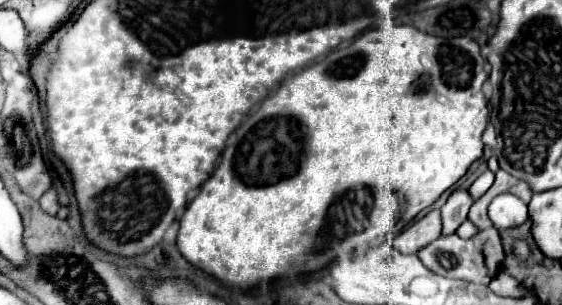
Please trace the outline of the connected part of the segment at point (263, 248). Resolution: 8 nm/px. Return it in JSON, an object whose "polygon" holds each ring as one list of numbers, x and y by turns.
{"polygon":[[387,23,387,25,381,25,381,27,377,27,377,29,371,29,371,31,363,33,359,39,355,39,355,41,353,41,351,45,347,45,347,47,353,47,353,49,337,49,337,51,331,51,331,53,327,53,321,61,317,61,315,65,311,65,311,67,307,67,305,71,301,71,301,73,293,75,291,79,283,81,283,85,277,89,277,93,271,95,271,97,267,97,267,99,261,103,261,107,259,107,243,125,237,127,237,131,235,131,235,133,237,133,237,141,235,141,233,145,227,145,227,147,223,149,219,167,213,171,213,175,211,175,211,177,207,179,207,183,201,187,199,195,187,205,187,211,185,211,183,217,181,217,181,227,179,227,179,235,177,235,177,247,179,247,179,251,183,253,183,257,185,257,189,263,193,263,195,267,203,269,205,273,213,275,213,277,217,277,219,281,225,281,225,283,231,285,231,287,243,287,243,289,253,287,253,285,259,285,261,281,269,281,269,279,275,279,275,277,289,277,289,279,291,279,291,277,297,277,297,275,301,275,301,273,313,273,313,271,323,269,325,265,329,265,329,263,331,263,335,257,339,257,339,255,357,253,357,251,361,251,361,249,365,249,365,247,371,247,371,245,377,245,377,243,385,241,387,235,393,233,395,227,397,227,397,215,401,215,403,225,407,225,407,223,409,223,411,219,415,219,425,207,433,205,443,191,447,191,451,185,455,185,455,183,467,173,467,169,471,167,471,163,477,161,477,159,483,155,481,135,483,135,485,125,487,125,489,109,487,109,487,99,485,99,485,95,483,95,483,91,481,91,481,85,485,83,487,73,485,73,485,59,481,57,479,45,477,45,475,39,471,39,471,37,439,39,439,37,435,37,435,35,427,35,427,33,423,33,423,31,415,29,415,27,409,27,409,25,393,25,393,23]]}

